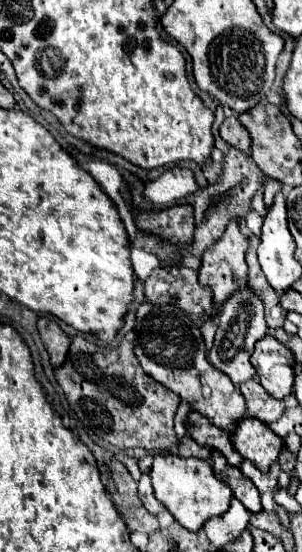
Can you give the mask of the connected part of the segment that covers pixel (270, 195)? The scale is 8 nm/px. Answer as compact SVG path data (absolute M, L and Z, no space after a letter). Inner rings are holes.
M272 178L267 179L266 187L264 183L263 200L268 207L270 207L273 204L274 197L281 189L282 183Z

